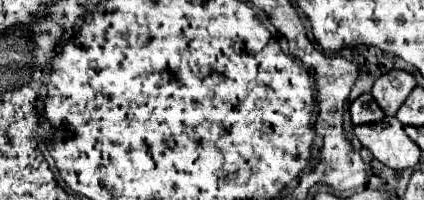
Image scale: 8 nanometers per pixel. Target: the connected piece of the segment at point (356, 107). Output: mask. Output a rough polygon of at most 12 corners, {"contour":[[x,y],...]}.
{"contour":[[371,94],[351,104],[355,126],[379,122],[385,112]]}

